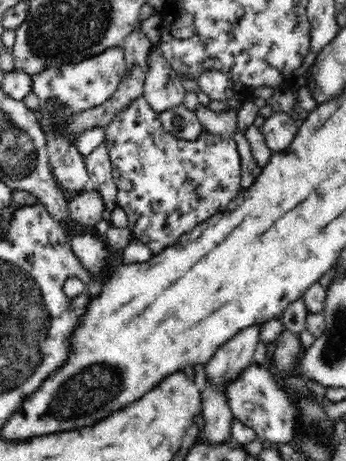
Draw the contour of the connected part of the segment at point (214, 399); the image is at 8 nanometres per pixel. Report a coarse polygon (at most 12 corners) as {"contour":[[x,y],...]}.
{"contour":[[260,326],[230,339],[202,367],[202,440],[224,445],[227,390],[253,365]]}

